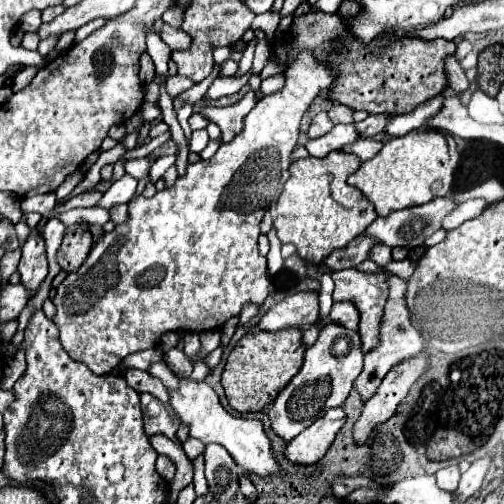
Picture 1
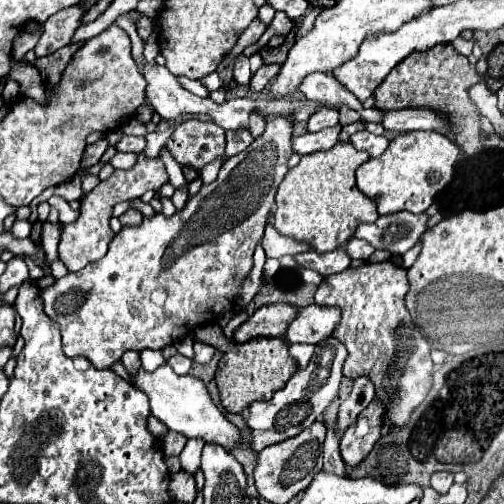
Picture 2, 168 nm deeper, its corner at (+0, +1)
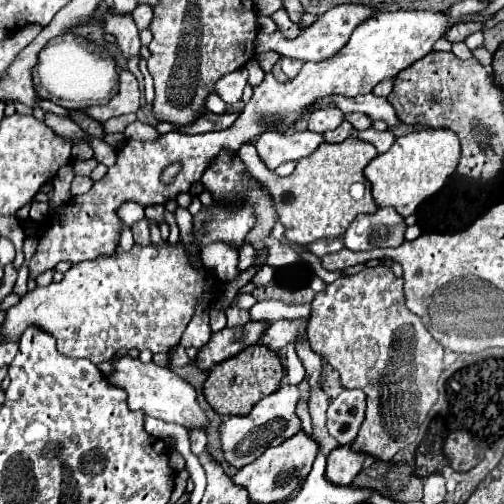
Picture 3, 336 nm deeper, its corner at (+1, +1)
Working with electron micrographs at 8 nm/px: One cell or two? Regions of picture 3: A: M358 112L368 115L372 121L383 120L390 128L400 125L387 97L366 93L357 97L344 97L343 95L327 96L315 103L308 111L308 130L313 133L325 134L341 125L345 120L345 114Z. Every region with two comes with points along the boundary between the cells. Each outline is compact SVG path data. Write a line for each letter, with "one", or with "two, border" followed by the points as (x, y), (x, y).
A: two, border (344, 114), (331, 101), (326, 105), (316, 108), (308, 115)

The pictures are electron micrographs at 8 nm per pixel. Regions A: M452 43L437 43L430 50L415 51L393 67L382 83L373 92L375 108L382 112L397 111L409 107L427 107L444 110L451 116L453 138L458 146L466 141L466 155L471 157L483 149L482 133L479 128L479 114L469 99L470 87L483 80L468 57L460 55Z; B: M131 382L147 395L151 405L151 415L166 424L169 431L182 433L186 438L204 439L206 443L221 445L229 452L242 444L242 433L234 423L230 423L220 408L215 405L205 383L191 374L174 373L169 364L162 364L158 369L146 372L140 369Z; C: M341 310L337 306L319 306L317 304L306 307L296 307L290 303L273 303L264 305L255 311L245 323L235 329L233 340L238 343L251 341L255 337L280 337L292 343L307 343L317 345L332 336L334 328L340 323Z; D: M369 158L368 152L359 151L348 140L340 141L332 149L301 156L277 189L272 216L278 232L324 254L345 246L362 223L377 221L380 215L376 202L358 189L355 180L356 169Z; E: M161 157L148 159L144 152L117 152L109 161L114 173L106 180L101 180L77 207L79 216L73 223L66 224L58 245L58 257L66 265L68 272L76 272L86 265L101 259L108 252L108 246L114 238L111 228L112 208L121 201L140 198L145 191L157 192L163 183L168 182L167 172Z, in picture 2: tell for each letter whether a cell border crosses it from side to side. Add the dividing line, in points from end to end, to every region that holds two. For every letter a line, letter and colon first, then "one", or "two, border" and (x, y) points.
A: one
B: one
C: two, border (299, 308), (289, 322), (283, 336)
D: one
E: two, border (138, 154), (131, 167), (115, 170)

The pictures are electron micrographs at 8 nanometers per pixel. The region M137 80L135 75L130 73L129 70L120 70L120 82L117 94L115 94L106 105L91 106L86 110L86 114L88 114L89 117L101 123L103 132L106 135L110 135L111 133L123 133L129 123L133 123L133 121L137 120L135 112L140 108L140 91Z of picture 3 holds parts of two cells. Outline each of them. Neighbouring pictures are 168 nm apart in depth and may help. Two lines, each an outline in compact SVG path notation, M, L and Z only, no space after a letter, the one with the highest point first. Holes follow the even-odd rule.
M120 70L117 94L106 105L88 107L86 114L102 124L113 117L137 112L140 108L140 91L137 80L129 70Z
M128 113L126 115L120 115L119 117L113 117L102 123L103 132L107 135L111 133L123 133L125 127L129 123L136 121L136 113Z

